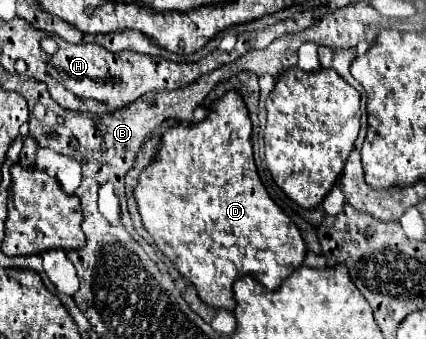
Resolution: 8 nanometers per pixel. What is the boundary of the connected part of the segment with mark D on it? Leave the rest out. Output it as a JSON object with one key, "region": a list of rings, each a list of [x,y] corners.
{"region":[[[228,92],[212,106],[204,122],[188,128],[176,126],[162,136],[156,160],[142,170],[140,184],[134,190],[144,228],[150,232],[160,252],[170,258],[176,270],[194,284],[198,296],[214,310],[234,310],[232,284],[236,278],[252,274],[268,290],[278,290],[280,284],[300,268],[306,256],[300,230],[274,204],[256,174],[250,134],[252,124],[242,96]]]}

